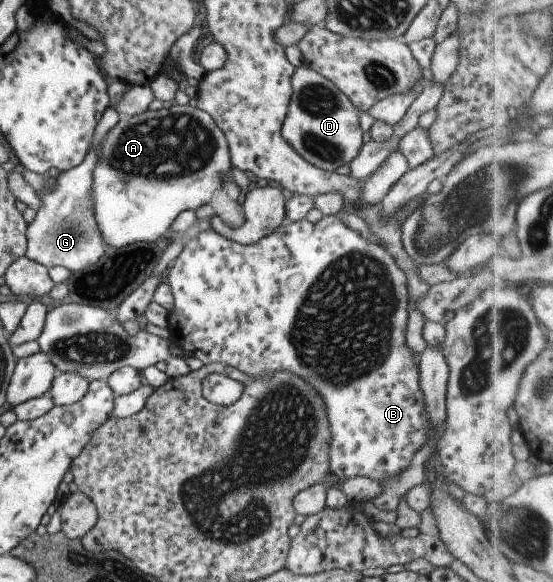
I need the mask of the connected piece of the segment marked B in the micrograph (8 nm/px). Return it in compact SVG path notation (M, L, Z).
M337 214L323 215L317 223L311 223L306 218L285 223L275 233L251 245L243 245L223 237L211 227L206 231L203 229L196 237L186 242L179 256L167 269L165 279L169 282L174 299L173 309L167 313L170 341L181 353L198 357L204 364L221 361L251 377L257 377L257 375L265 377L275 371L289 371L297 377L303 377L303 381L307 381L319 393L319 397L327 407L325 411L329 419L329 469L339 479L345 481L353 477L368 477L381 483L387 479L393 479L411 465L413 455L427 443L429 435L433 433L433 423L427 417L425 397L419 387L417 358L405 343L407 319L409 319L407 277L397 267L397 263L385 248L363 237L351 227L347 227Z

